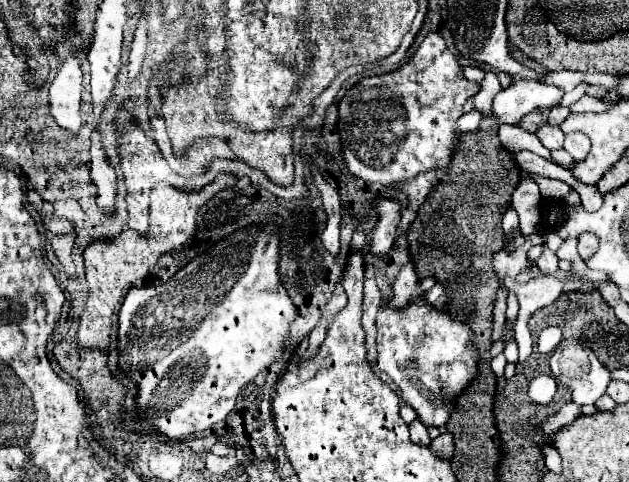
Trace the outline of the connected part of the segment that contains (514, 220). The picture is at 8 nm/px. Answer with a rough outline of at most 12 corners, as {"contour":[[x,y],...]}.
{"contour":[[510,206],[502,218],[504,234],[518,228],[518,214]]}

